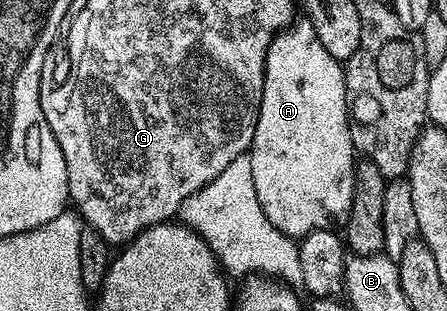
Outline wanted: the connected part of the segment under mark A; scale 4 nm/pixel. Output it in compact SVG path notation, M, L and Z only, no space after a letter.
M307 20L293 21L288 29L279 31L266 52L262 104L258 112L258 120L254 128L254 140L248 159L250 160L250 172L254 176L254 192L258 196L258 204L262 208L262 212L266 212L266 220L270 220L270 224L274 224L274 228L278 228L287 238L299 240L305 234L315 230L336 228L347 221L348 213L351 211L351 192L354 188L355 166L358 158L352 148L352 137L348 127L348 101L346 100L346 84L344 83L344 66L336 62L334 56L330 56L330 52L326 52L326 48L322 48L322 40L318 40L311 22Z

